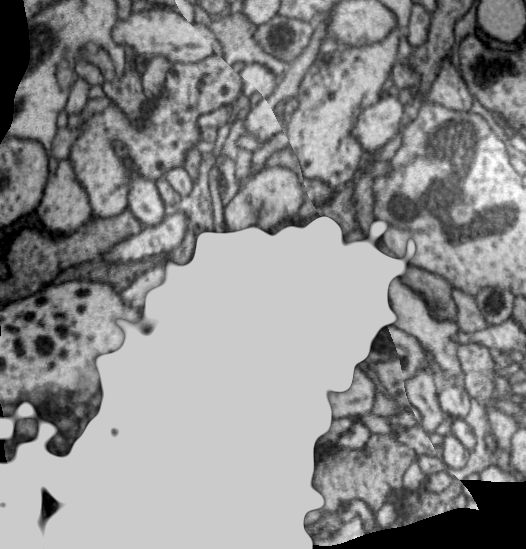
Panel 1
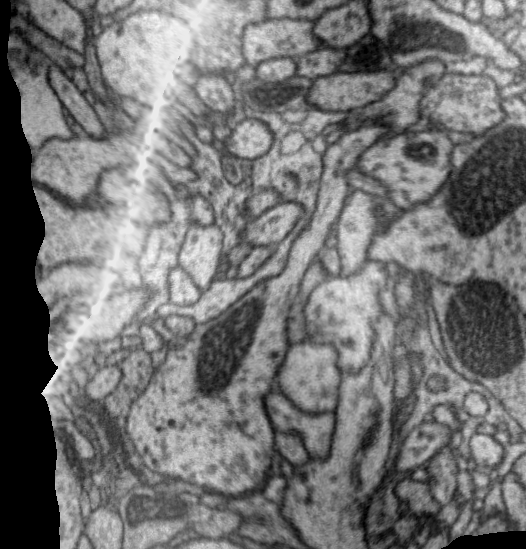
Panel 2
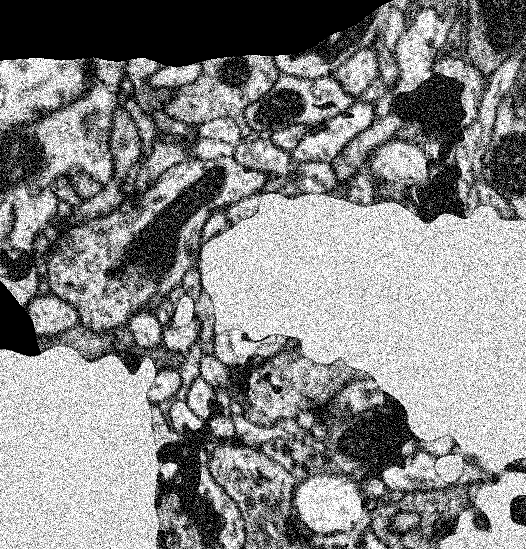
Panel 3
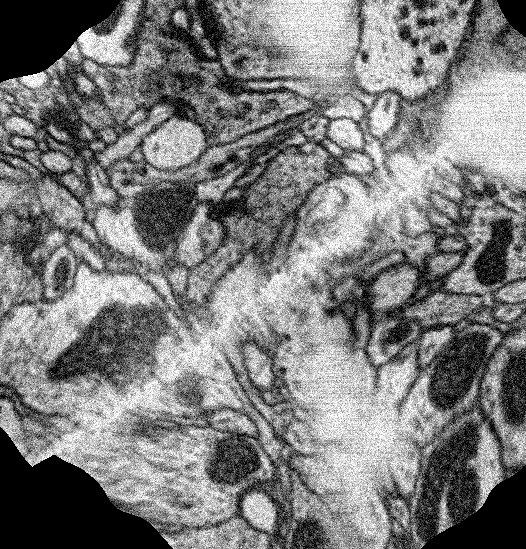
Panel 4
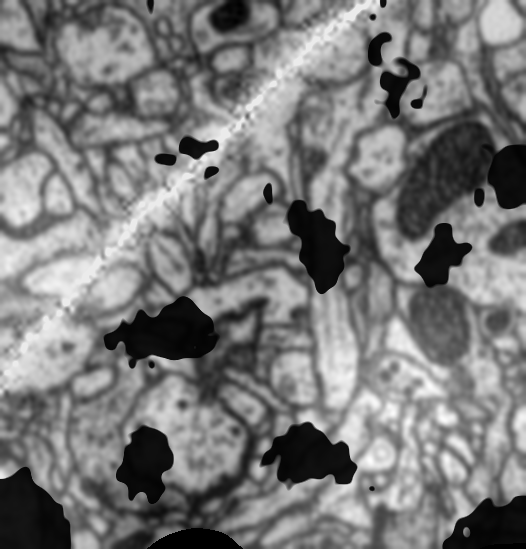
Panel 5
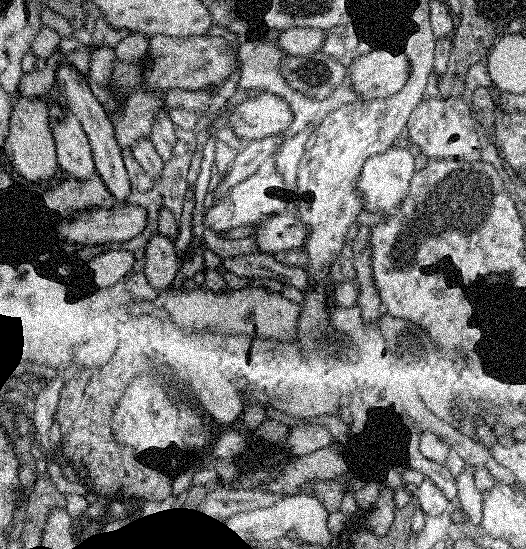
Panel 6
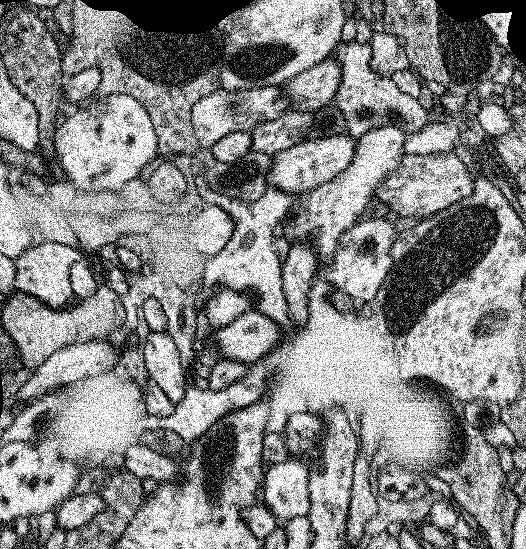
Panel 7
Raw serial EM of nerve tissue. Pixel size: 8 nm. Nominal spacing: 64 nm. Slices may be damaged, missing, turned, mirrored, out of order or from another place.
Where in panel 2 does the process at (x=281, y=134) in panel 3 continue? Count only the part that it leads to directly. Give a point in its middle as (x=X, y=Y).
(x=274, y=71)

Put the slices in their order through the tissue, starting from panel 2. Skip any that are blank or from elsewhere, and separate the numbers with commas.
2, 7, 5, 6, 1, 4, 3

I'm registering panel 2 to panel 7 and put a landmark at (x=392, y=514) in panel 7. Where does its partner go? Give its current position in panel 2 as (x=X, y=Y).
(x=428, y=408)

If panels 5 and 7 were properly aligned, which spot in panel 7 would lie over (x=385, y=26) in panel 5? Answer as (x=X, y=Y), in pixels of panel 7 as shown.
(x=385, y=125)

